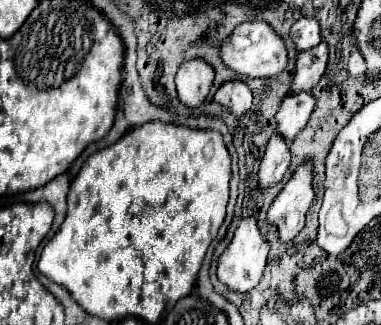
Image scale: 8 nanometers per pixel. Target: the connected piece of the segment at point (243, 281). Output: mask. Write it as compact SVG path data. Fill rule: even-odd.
M247 217L239 223L233 241L217 261L217 277L229 289L247 293L251 291L265 269L269 241L261 235L257 219Z

